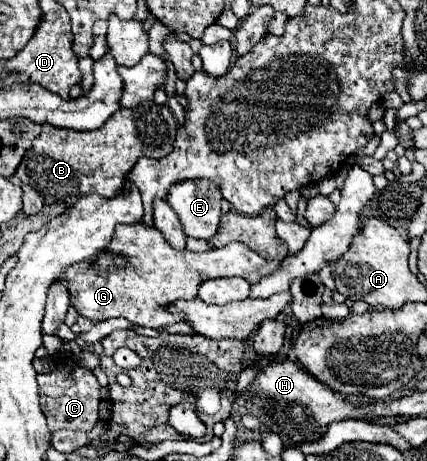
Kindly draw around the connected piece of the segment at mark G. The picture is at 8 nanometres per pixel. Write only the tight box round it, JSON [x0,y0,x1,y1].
[65,223,279,329]

